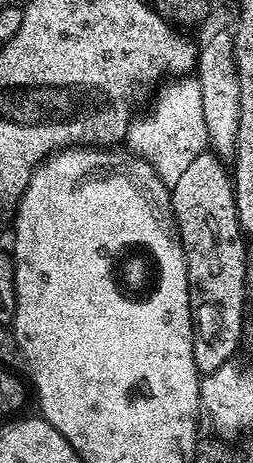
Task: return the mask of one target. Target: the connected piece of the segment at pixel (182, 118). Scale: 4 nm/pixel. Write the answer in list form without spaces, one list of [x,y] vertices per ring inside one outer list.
[[[190,76],[171,82],[174,83],[159,96],[154,111],[140,122],[133,121],[124,139],[125,149],[133,157],[146,161],[168,188],[173,188],[196,156],[207,153],[210,144],[208,128],[204,125],[200,84]]]

